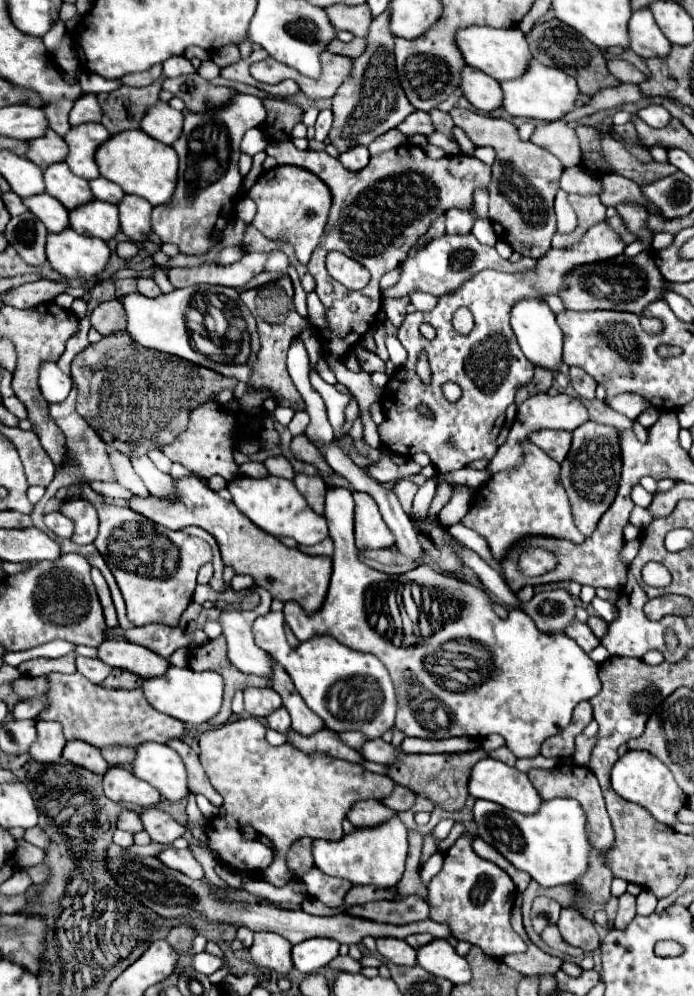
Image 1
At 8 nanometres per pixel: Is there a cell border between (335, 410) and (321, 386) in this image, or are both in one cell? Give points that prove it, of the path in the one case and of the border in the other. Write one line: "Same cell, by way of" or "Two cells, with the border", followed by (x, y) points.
Same cell, by way of (332, 398)

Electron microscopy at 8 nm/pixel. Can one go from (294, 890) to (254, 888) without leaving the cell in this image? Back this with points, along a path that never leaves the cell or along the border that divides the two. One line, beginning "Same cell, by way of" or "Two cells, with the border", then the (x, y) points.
Same cell, by way of (265, 890)

